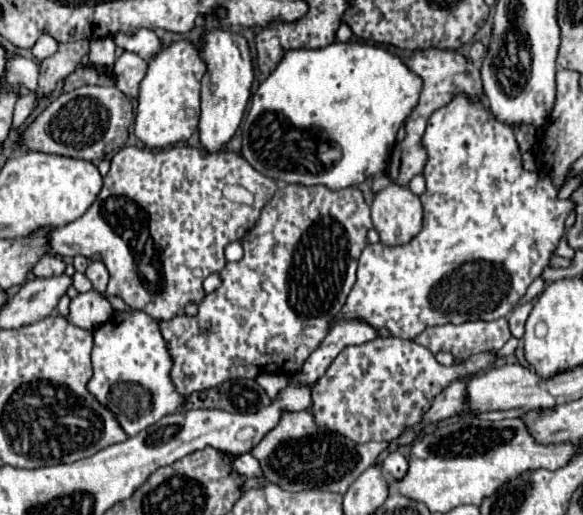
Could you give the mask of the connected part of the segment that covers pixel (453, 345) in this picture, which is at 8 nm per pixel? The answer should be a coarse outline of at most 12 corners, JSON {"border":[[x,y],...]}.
{"border":[[506,319],[440,325],[416,343],[466,361],[510,339]]}

